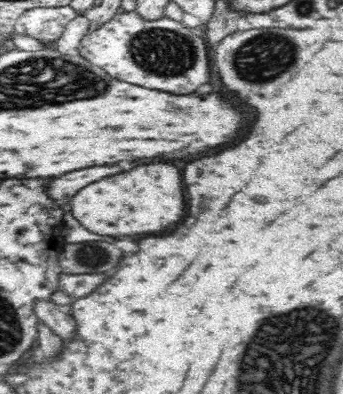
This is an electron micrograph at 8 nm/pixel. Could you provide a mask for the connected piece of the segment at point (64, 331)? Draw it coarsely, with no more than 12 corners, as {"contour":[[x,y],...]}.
{"contour":[[38,300],[34,311],[39,321],[62,339],[74,335],[71,306]]}

